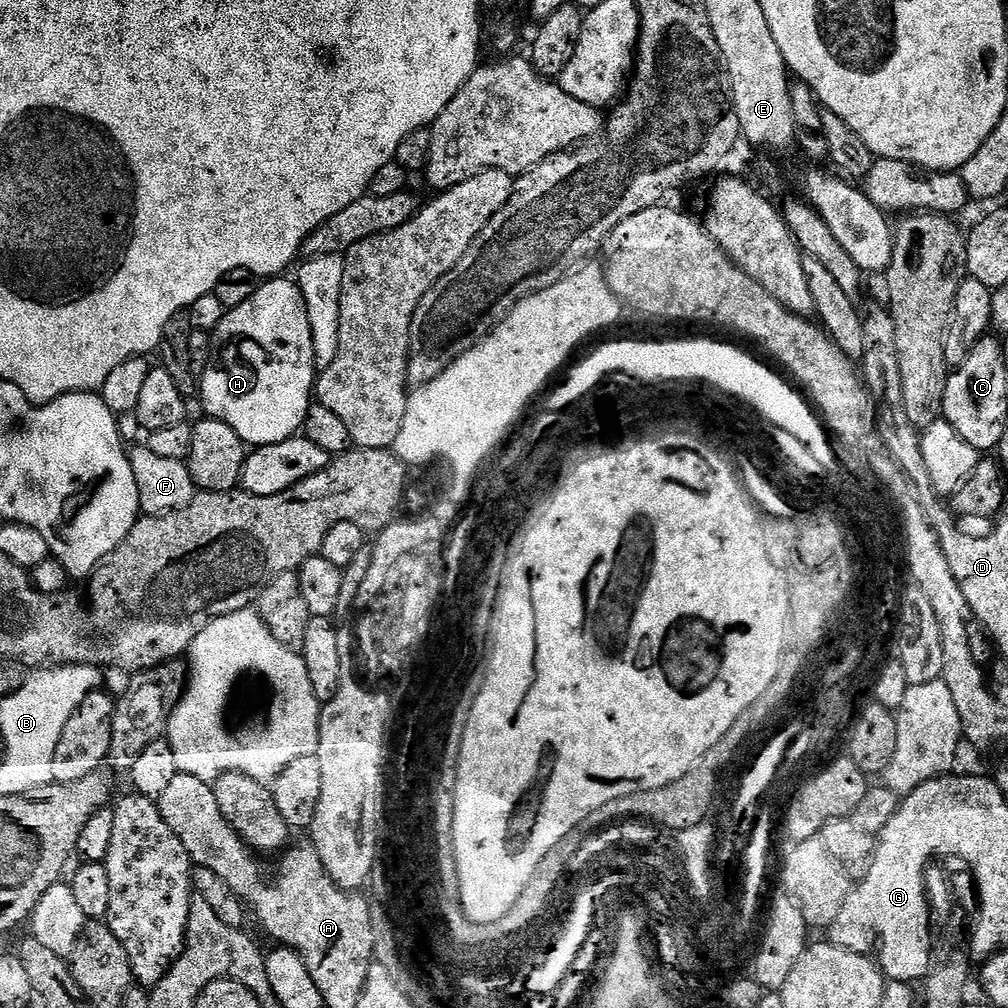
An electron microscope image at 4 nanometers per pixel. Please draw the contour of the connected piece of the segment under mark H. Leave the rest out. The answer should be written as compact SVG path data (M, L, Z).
M288 278L265 279L261 283L260 288L254 290L252 297L246 298L246 302L242 302L242 306L234 306L225 311L222 322L216 327L214 333L214 355L212 363L209 364L206 374L199 381L198 396L199 399L204 399L204 408L208 411L205 413L213 420L226 422L230 426L230 430L234 430L234 434L238 434L238 438L242 438L245 445L248 446L282 442L297 435L303 429L308 409L314 403L314 389L318 379L318 369L316 367L316 359L314 358L314 338L310 334L310 318L306 314L306 302L302 298L302 290L299 283L295 279L284 279Z

